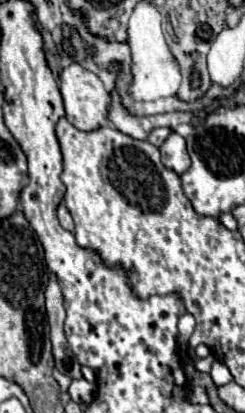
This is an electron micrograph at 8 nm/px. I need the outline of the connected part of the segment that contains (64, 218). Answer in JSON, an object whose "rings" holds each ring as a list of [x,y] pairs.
{"rings":[[[61,204],[61,206],[57,208],[57,218],[59,218],[59,222],[61,222],[61,226],[63,226],[65,230],[69,230],[69,232],[75,230],[75,226],[73,226],[73,218],[71,218],[69,210],[65,208],[65,204]]]}

